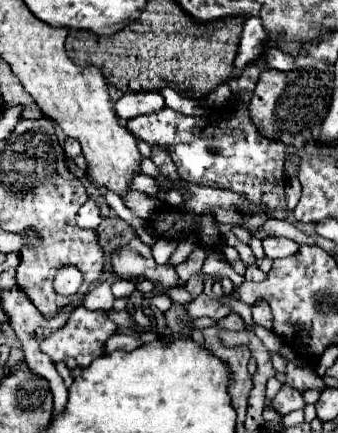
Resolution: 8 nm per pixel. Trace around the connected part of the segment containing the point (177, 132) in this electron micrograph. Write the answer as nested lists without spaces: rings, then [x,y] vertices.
[[[264,59],[250,61],[238,75],[230,77],[226,83],[232,91],[228,105],[214,107],[202,117],[182,115],[170,107],[152,113],[150,117],[134,117],[128,121],[128,129],[134,137],[148,141],[150,145],[166,145],[170,149],[172,161],[178,169],[180,179],[198,185],[214,185],[222,189],[232,189],[246,193],[254,203],[266,203],[270,209],[286,209],[286,177],[284,177],[284,143],[266,139],[258,135],[254,127],[248,105],[254,95],[254,85],[268,65]]]

